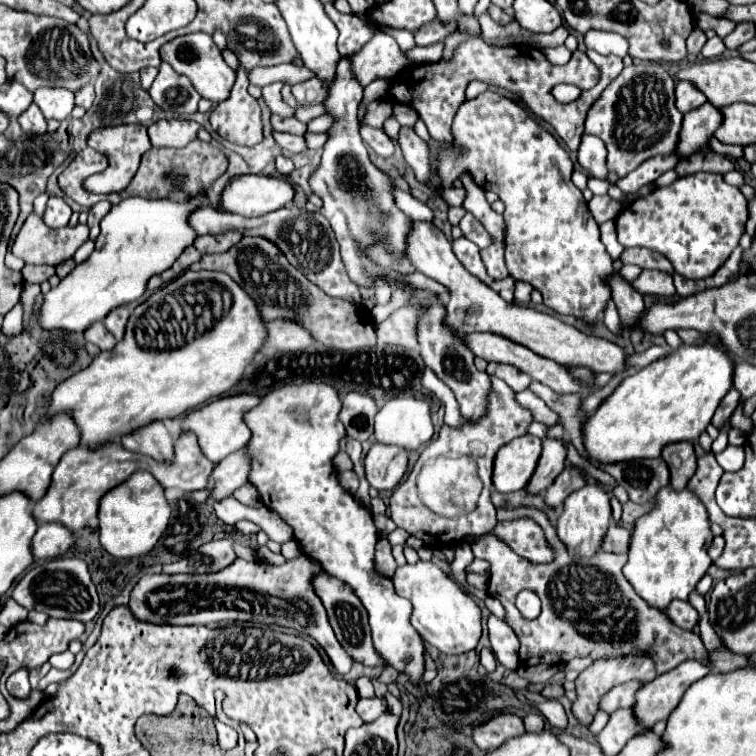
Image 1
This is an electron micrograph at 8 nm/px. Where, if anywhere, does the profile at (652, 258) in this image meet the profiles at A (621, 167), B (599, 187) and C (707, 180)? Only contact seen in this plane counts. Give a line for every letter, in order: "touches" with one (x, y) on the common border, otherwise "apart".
A: apart
B: apart
C: touches (655, 251)

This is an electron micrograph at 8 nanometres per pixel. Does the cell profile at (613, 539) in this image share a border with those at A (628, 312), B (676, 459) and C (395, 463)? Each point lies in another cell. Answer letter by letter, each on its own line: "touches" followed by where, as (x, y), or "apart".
A: apart
B: apart
C: apart

